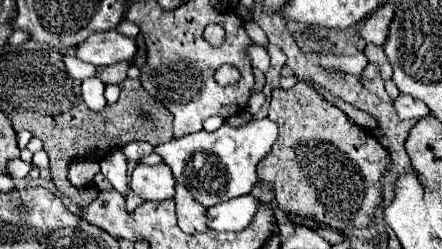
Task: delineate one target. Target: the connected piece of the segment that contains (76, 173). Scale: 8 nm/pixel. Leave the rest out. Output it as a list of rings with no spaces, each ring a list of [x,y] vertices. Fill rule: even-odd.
[[[78,159],[70,165],[70,183],[76,187],[88,187],[92,185],[94,175],[100,171],[100,165],[90,159]]]

